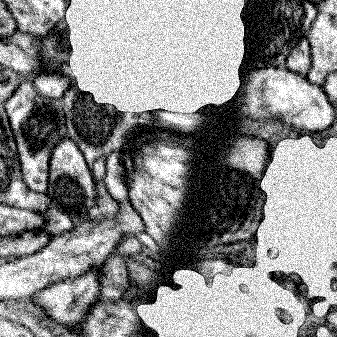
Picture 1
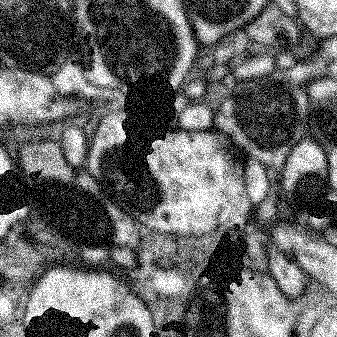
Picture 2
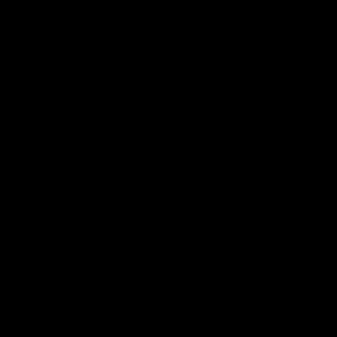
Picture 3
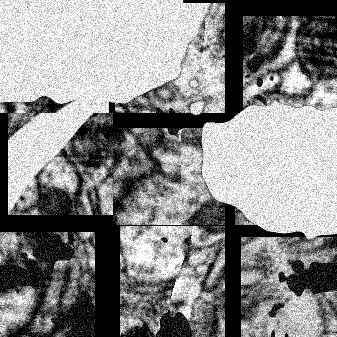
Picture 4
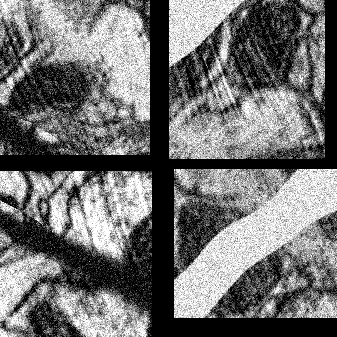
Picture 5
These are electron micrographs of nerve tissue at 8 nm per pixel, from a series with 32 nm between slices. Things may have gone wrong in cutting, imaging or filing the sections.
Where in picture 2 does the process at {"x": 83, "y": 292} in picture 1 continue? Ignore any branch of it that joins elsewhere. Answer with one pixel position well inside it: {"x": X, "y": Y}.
{"x": 291, "y": 279}

